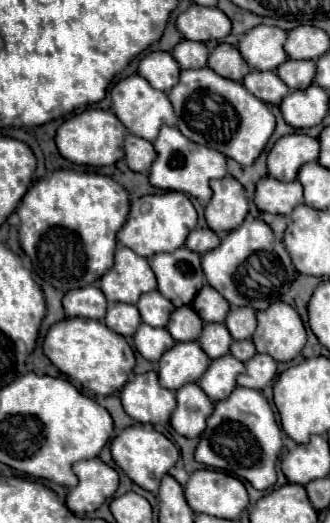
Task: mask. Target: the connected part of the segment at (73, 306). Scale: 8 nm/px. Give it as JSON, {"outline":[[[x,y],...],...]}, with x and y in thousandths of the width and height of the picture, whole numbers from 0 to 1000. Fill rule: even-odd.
{"outline":[[[267,545],[248,553],[206,556],[188,572],[188,583],[206,606],[261,606],[261,610],[309,614],[327,576],[297,549]]]}

